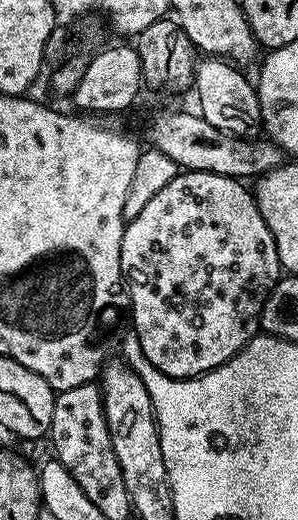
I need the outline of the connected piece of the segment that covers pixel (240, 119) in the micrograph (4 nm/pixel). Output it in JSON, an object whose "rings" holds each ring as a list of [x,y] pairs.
{"rings":[[[202,58],[194,66],[193,91],[198,91],[197,111],[212,126],[224,130],[230,136],[254,138],[263,131],[262,107],[258,101],[258,89],[245,76],[241,67],[221,58]]]}

